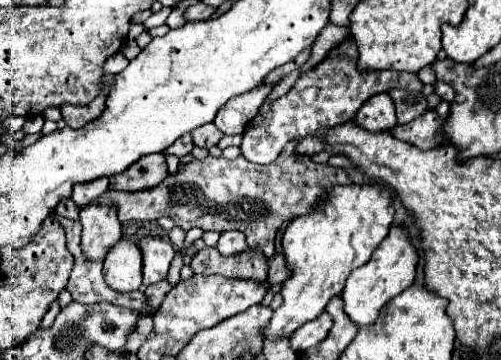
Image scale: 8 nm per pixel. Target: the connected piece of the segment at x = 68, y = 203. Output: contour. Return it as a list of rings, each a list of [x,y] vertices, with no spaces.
[[[66,199],[64,203],[60,203],[60,207],[56,207],[56,215],[72,219],[72,221],[78,221],[78,211],[80,209],[72,203],[72,199]]]

